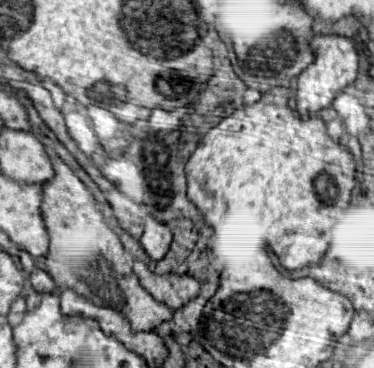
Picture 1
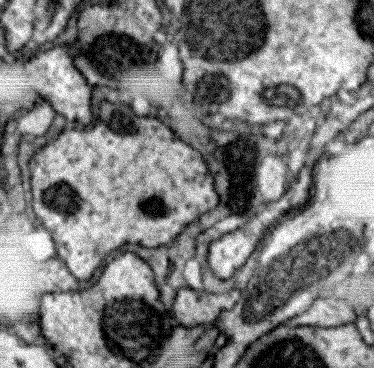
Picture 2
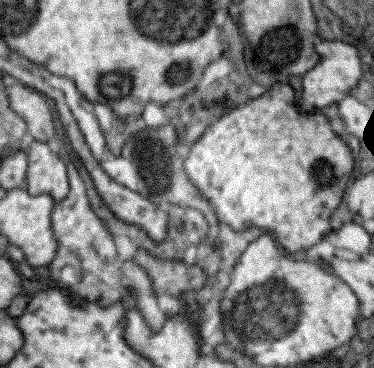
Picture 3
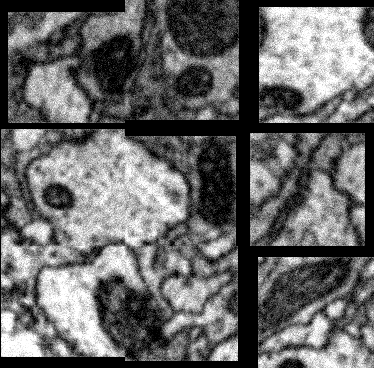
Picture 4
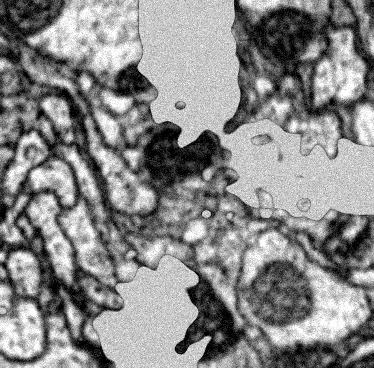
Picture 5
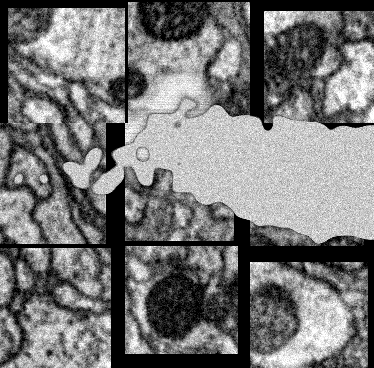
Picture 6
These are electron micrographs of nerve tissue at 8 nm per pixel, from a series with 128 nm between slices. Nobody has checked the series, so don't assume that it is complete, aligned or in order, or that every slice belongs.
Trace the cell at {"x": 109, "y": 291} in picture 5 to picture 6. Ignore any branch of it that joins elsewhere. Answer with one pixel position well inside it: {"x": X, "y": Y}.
{"x": 67, "y": 295}

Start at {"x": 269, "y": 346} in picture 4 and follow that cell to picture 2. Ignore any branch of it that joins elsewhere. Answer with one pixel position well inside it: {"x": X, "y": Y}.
{"x": 329, "y": 311}

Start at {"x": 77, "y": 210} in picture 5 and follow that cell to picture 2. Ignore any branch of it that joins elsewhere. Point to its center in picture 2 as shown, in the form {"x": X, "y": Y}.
{"x": 311, "y": 251}

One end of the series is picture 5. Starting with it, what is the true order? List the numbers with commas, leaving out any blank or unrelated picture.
5, 6, 3, 1, 4, 2

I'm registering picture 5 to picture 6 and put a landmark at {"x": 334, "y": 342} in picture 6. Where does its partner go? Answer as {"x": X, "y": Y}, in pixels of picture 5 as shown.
{"x": 342, "y": 330}

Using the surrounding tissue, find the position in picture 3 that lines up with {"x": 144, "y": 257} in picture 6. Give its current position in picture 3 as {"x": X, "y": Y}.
{"x": 161, "y": 274}

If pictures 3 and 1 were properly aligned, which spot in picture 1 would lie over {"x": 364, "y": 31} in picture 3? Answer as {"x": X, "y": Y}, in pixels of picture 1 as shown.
{"x": 367, "y": 19}

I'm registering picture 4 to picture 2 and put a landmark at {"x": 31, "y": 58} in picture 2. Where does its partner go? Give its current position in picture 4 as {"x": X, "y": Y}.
{"x": 41, "y": 75}

